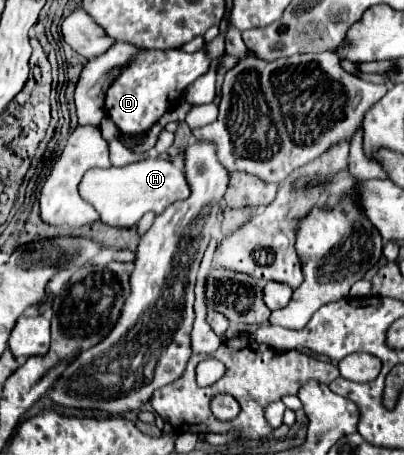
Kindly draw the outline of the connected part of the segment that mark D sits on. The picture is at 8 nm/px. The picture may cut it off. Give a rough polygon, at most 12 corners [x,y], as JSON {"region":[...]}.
{"region":[[206,49],[150,51],[106,91],[124,135],[146,133],[208,73]]}

